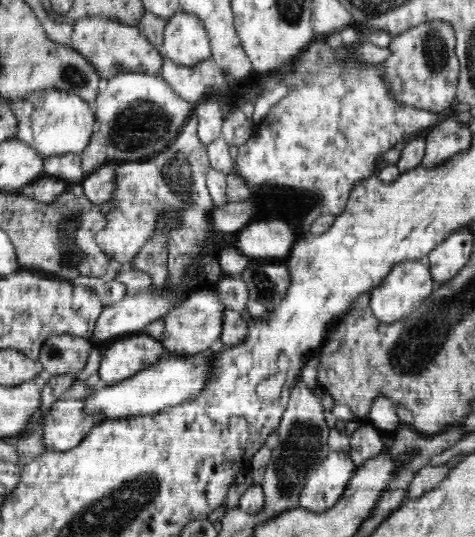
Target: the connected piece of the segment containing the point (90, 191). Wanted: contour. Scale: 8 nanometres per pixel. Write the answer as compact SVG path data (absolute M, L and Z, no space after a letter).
M108 162L94 172L85 176L81 181L86 198L92 204L102 204L112 198L115 184L115 163Z

